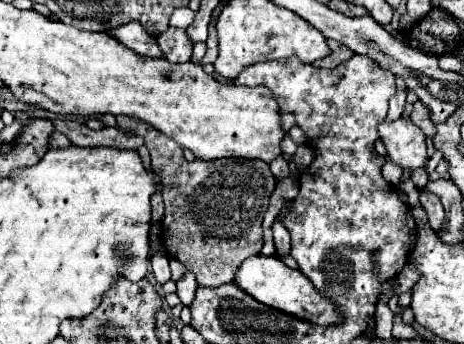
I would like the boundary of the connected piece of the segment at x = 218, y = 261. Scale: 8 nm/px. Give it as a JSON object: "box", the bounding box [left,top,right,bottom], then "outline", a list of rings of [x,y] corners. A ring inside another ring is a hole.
{"box":[118,115,276,287],"outline":[[[126,115],[118,117],[118,129],[122,133],[142,135],[146,139],[146,147],[152,157],[152,169],[162,179],[162,193],[164,193],[164,247],[168,255],[176,261],[180,261],[188,271],[196,275],[198,285],[202,287],[218,287],[222,283],[230,283],[242,265],[244,259],[254,257],[262,249],[262,217],[268,207],[268,199],[272,195],[272,183],[276,185],[276,179],[272,181],[272,171],[268,163],[260,159],[214,159],[214,161],[192,161],[188,163],[182,155],[182,149],[178,143],[174,143],[170,137],[148,129],[138,119],[130,119]]]}

